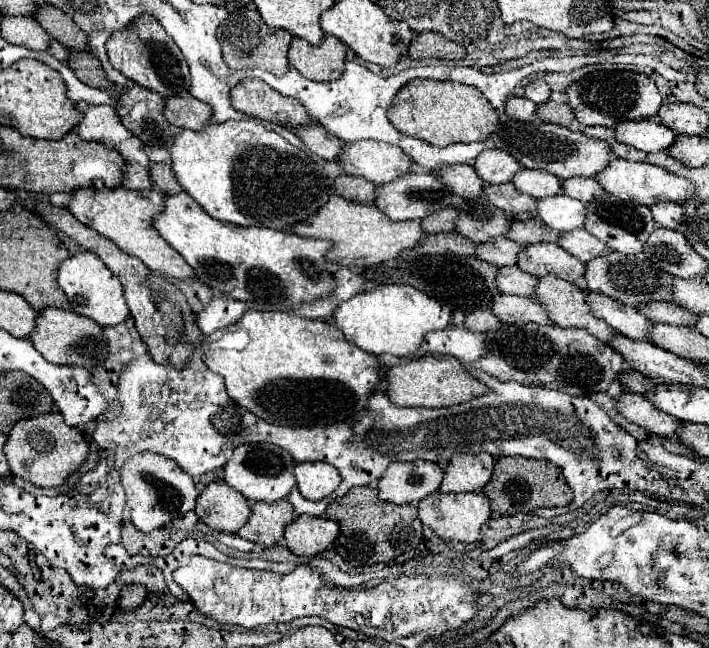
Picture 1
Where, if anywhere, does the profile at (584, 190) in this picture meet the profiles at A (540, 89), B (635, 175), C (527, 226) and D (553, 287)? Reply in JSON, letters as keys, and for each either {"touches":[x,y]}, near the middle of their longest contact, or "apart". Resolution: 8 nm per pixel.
{"A":"apart","B":{"touches":[599,183]},"C":"apart","D":"apart"}

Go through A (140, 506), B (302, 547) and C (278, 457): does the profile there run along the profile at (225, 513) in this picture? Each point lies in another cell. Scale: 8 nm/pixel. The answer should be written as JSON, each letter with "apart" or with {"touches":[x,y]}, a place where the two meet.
{"A":{"touches":[197,498]},"B":"apart","C":{"touches":[237,491]}}

